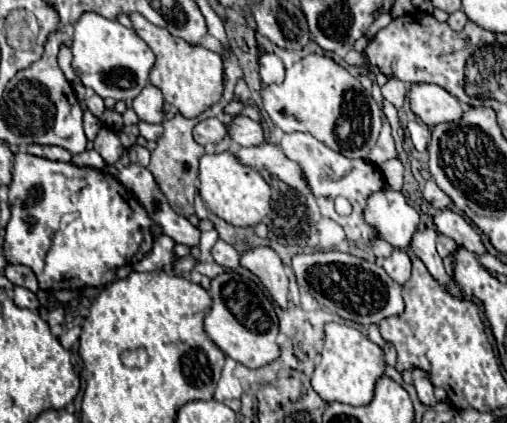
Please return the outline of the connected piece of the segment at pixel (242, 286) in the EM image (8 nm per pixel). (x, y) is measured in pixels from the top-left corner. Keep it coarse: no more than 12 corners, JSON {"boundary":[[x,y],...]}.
{"boundary":[[256,277],[212,279],[208,337],[234,361],[280,357],[278,317]]}

